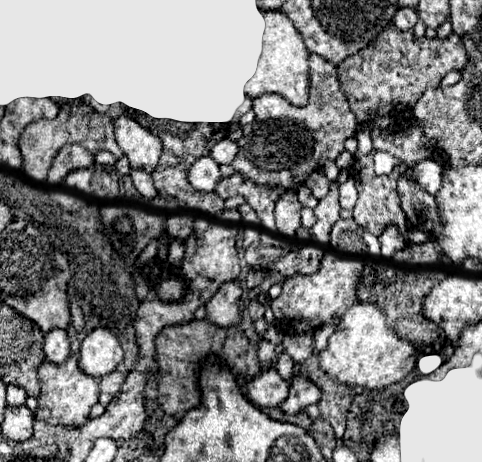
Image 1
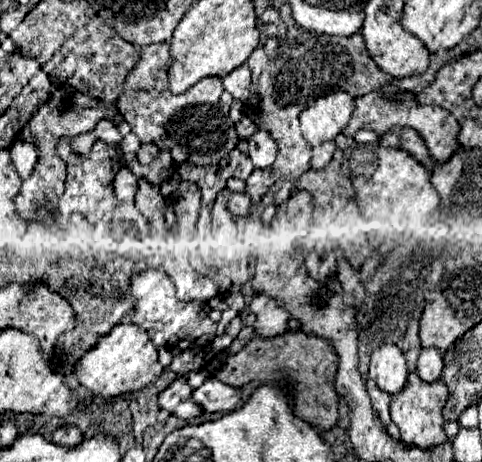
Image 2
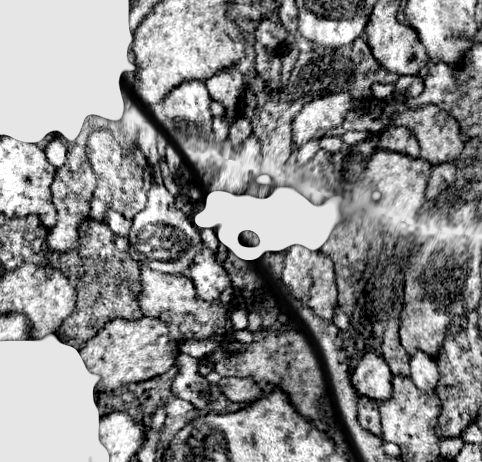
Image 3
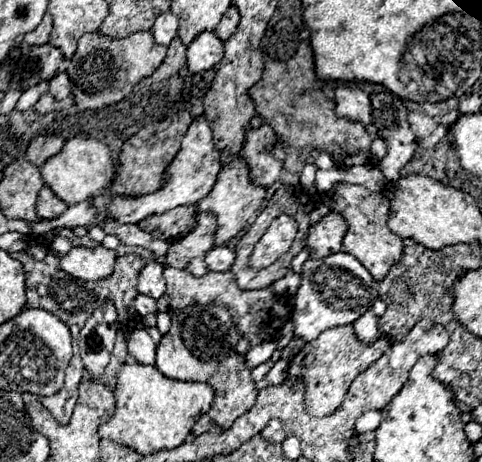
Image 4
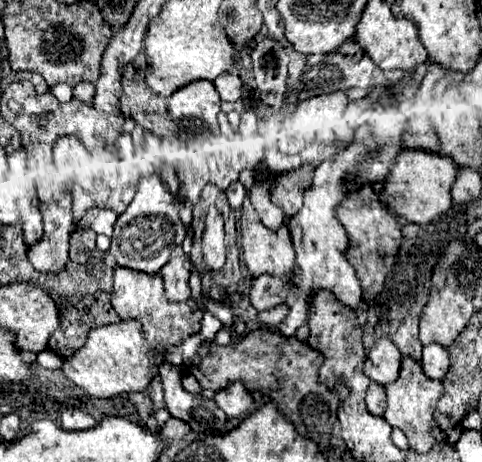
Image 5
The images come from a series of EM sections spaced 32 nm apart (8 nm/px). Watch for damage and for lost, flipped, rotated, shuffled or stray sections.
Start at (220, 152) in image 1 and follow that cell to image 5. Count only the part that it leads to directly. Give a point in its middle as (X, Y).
(248, 123)

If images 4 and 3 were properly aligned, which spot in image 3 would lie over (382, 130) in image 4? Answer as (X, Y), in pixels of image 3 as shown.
(208, 384)

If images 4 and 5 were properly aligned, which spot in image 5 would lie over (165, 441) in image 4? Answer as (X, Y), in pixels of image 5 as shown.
(162, 23)

